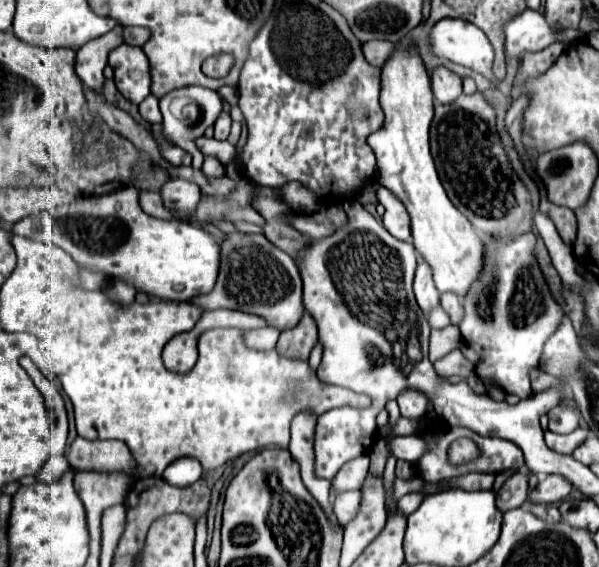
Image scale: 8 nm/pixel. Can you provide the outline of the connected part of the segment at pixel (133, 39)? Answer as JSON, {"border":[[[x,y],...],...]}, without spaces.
{"border":[[[122,28],[122,36],[124,36],[126,44],[144,46],[144,42],[150,36],[150,30],[148,28]]]}

